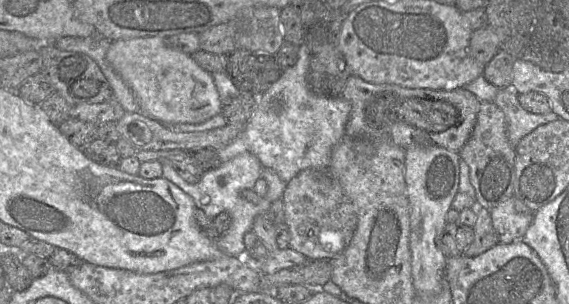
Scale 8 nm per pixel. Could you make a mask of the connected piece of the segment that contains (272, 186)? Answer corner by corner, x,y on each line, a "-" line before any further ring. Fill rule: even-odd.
244,152
233,159
223,162
218,168
204,171
203,175
196,183
188,183
181,178
170,164
162,164
162,177
171,181
192,197
196,208
201,209
205,214
214,219
221,212
227,212
232,217
229,231
222,236
215,244
224,254
238,257
246,247
244,235
252,230
254,219
266,213
275,200
282,199
286,184
278,174
270,169
263,168
259,159
249,153
-
263,177
267,183
267,193
259,204
253,204
241,196
244,189
253,189
255,182

